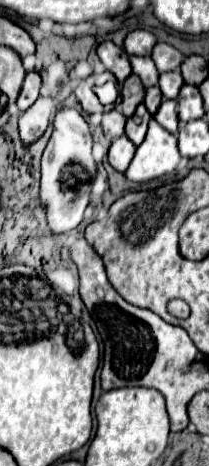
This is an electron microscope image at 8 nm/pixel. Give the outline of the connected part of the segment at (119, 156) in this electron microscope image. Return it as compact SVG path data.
M123 135L123 137L119 137L119 139L115 139L115 141L111 143L109 163L111 163L113 169L117 169L117 171L123 173L123 171L129 167L133 155L135 155L135 145Z

